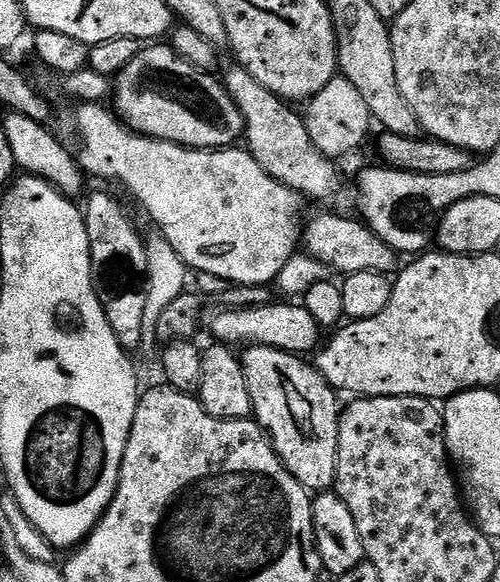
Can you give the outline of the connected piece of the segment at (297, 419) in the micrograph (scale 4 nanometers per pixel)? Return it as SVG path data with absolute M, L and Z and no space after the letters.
M263 344L249 346L241 356L241 365L247 374L247 390L251 390L252 419L265 429L273 449L279 454L283 466L310 493L330 491L337 482L337 447L339 446L338 393L318 374L312 363L304 364L300 355L268 348Z

